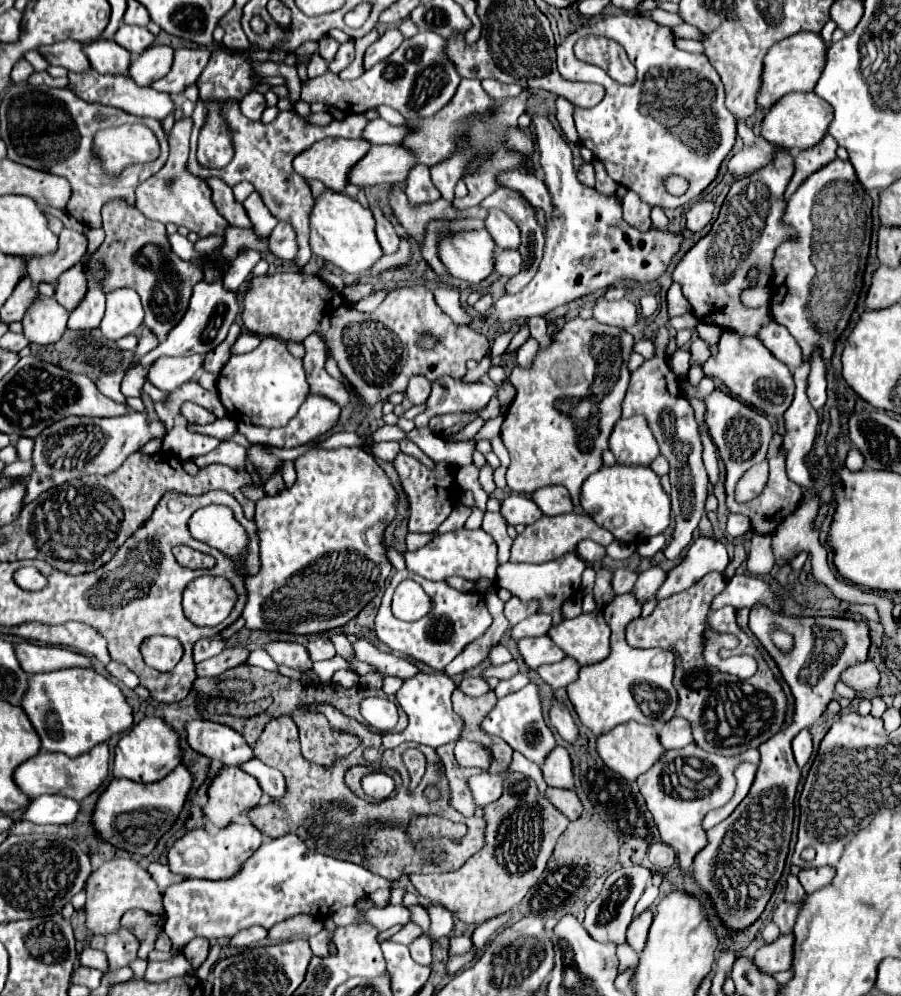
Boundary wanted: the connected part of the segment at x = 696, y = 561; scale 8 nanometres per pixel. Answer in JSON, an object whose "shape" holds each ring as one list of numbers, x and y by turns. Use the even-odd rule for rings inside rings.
{"shape":[[700,536,694,540,694,544,688,548,686,558,682,564,678,564,658,590,658,600,668,598,676,592,682,592,690,588,694,582,698,582,708,572,724,572,730,558,720,540]]}

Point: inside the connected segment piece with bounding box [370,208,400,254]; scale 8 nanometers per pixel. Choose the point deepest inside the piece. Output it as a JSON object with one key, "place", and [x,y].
{"place":[389,240]}

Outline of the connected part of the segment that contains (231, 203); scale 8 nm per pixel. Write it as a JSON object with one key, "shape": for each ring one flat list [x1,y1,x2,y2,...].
{"shape":[[208,178,206,180,208,186,212,188,212,200,214,206,218,208,218,212,232,224,238,228,252,228,252,222,244,210,244,206,240,202,236,202,232,188,228,184,224,184,218,178]]}

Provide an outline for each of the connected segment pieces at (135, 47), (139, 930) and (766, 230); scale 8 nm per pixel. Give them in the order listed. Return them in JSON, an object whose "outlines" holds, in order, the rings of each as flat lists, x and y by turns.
{"outlines":[[[122,24,118,28,114,40,122,48,126,48,128,52,140,54,154,42,154,34,150,34,146,28,140,28,140,26,126,26,126,24]],[[141,909,127,911,121,920,122,926,130,926,134,936,140,940,140,950,138,956,142,960,148,958,148,954,154,950,154,942,162,928,156,928,156,920,152,920,152,914,146,914]],[[780,148,764,168,736,180,722,204,718,220,712,224,712,230,682,256,672,274,672,280,682,284,682,292,700,320,730,328,742,336,756,336,758,330,772,320,768,308,752,310,742,306,740,292,754,286,746,278,750,266,754,264,760,268,760,280,756,284,770,284,774,250,786,236,788,240,794,236,792,228,786,228,782,224,786,210,784,192,788,180,792,178,792,172,794,156,788,150]]]}

